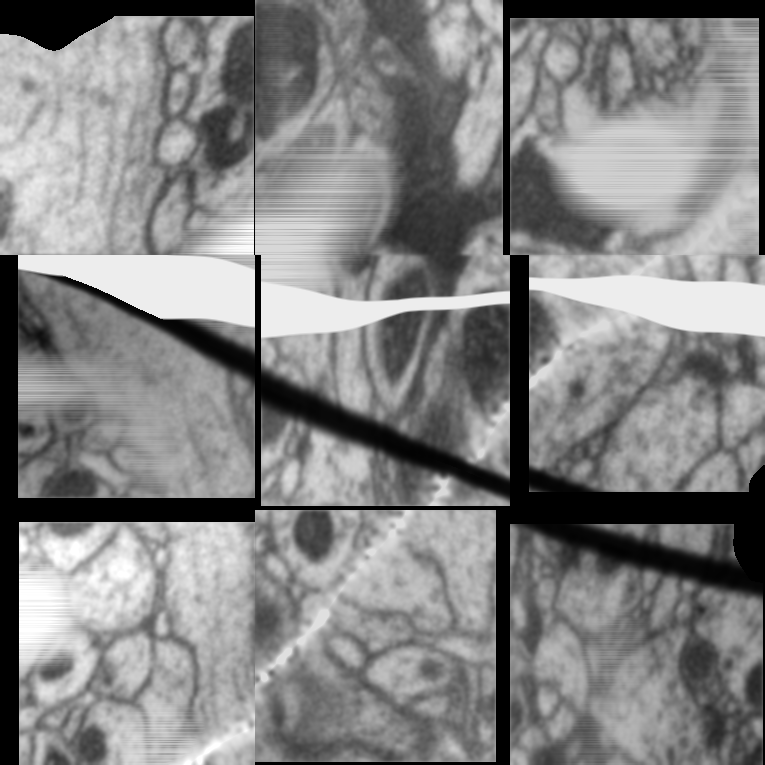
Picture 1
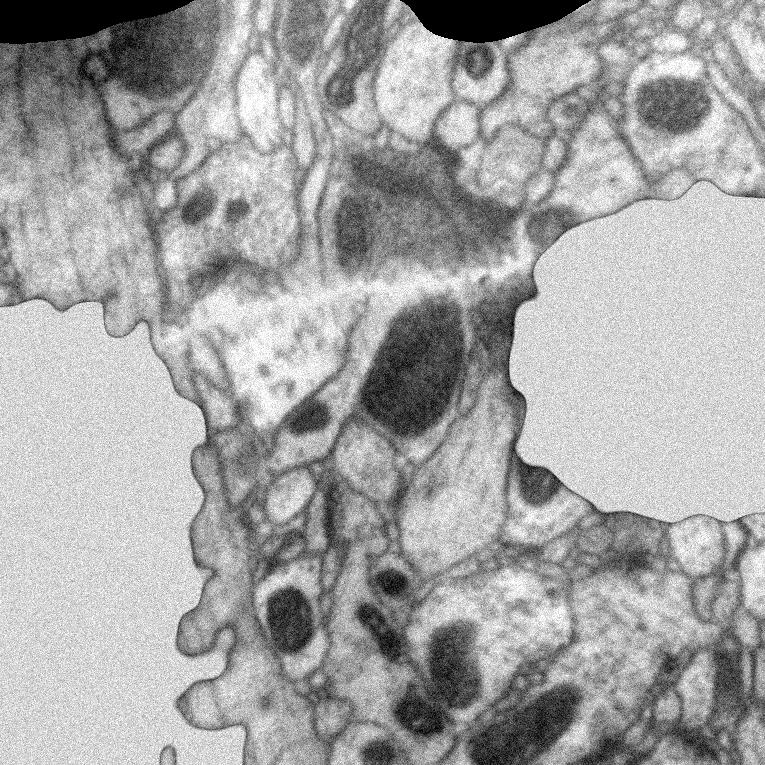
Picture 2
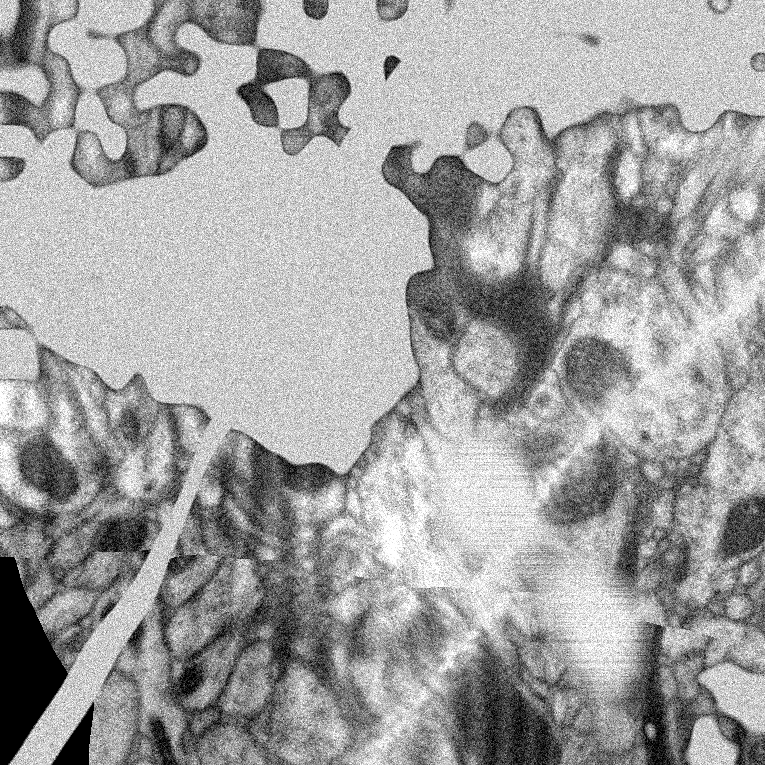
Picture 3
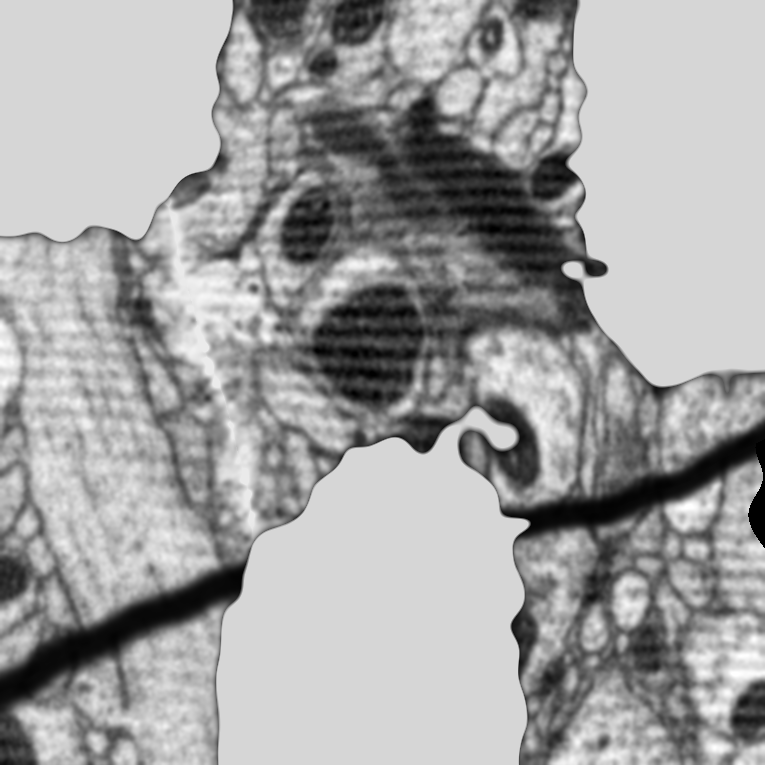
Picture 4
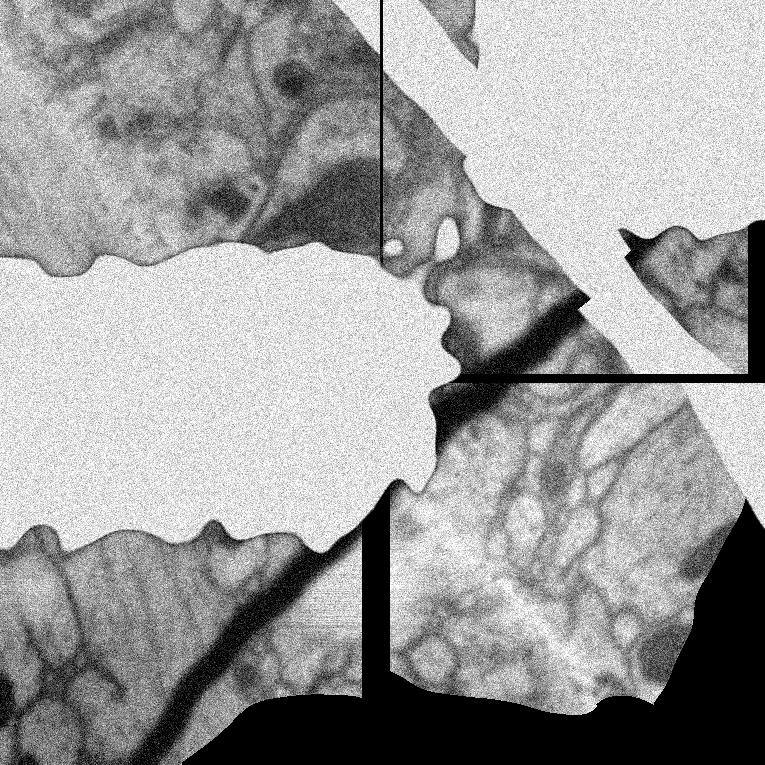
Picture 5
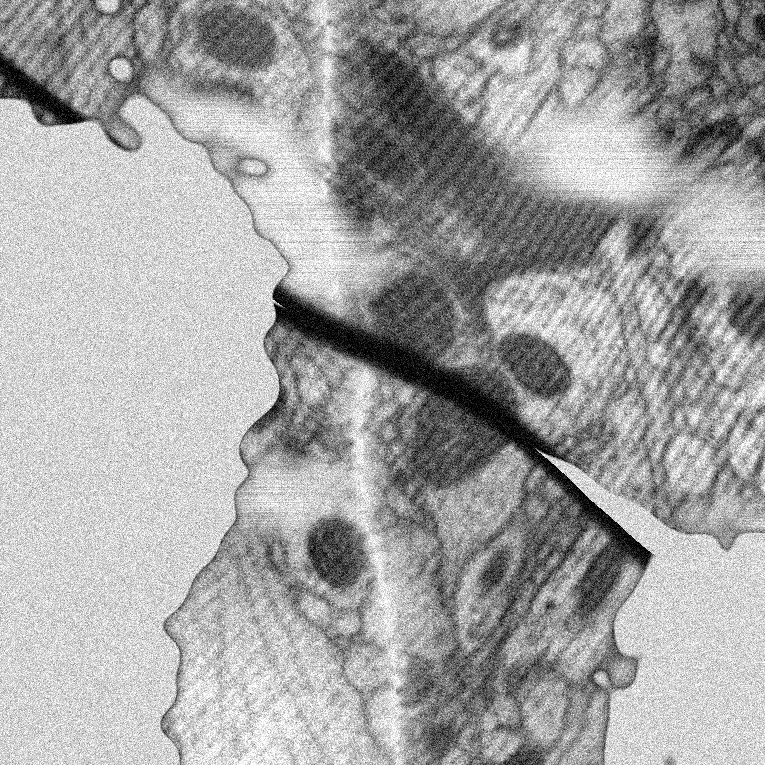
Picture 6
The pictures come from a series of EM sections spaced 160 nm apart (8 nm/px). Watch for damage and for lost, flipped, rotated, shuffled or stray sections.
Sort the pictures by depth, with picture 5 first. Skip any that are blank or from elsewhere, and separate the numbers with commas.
5, 2, 4, 6, 1, 3

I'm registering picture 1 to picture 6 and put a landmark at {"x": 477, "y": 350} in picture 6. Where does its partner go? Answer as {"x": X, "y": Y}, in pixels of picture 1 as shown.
{"x": 448, "y": 330}

